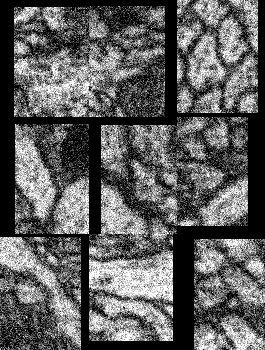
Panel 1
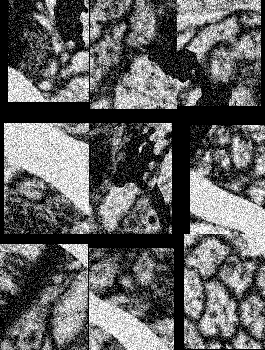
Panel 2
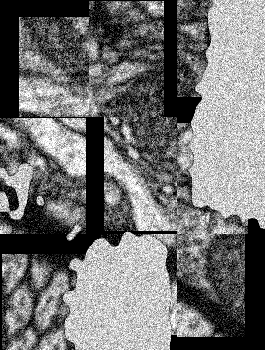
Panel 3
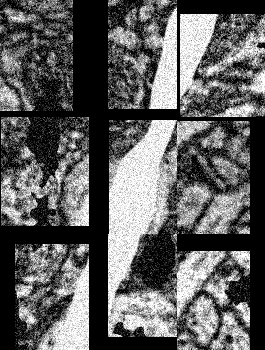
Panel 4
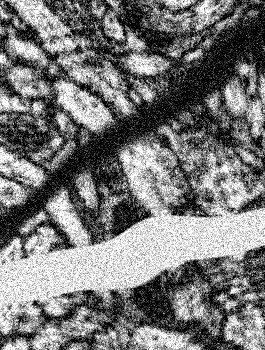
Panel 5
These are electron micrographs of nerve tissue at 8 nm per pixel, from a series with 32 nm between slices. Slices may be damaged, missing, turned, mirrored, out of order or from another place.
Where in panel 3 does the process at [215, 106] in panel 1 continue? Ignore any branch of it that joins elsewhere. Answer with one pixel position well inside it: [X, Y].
[51, 349]

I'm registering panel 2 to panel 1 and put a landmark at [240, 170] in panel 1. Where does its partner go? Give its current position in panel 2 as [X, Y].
[230, 186]

